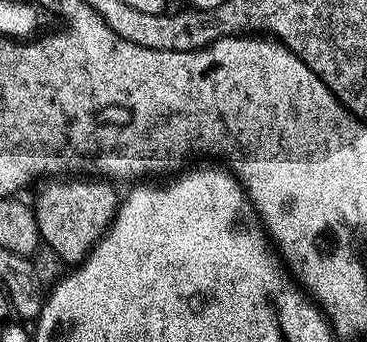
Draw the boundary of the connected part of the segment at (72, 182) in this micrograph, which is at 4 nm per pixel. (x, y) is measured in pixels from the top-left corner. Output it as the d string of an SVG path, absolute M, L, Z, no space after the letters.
M50 178L42 186L38 192L38 201L32 204L36 226L40 226L42 244L56 250L63 265L77 266L98 244L98 239L110 229L118 212L120 192L105 178Z

